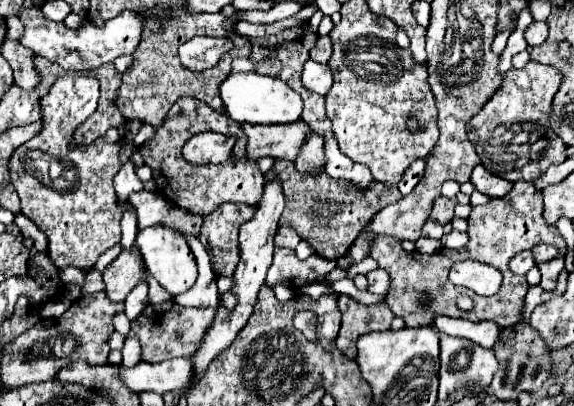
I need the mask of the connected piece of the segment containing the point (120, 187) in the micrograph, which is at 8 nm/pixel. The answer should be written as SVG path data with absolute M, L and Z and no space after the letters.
M131 158L123 164L123 168L117 172L113 182L115 182L115 192L117 192L121 202L125 202L131 192L141 192L143 190L143 182L137 178L135 164L133 164Z

